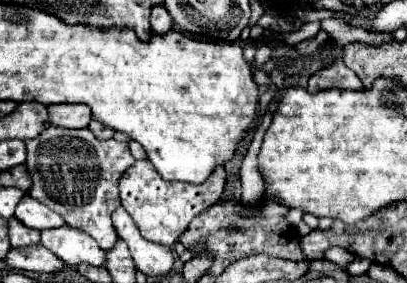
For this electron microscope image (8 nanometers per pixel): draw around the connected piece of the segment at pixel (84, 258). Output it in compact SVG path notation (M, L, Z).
M67 224L61 228L43 230L41 244L63 262L67 262L67 266L77 266L81 262L87 262L91 266L105 264L105 252L97 246L97 242L83 230L71 228Z

